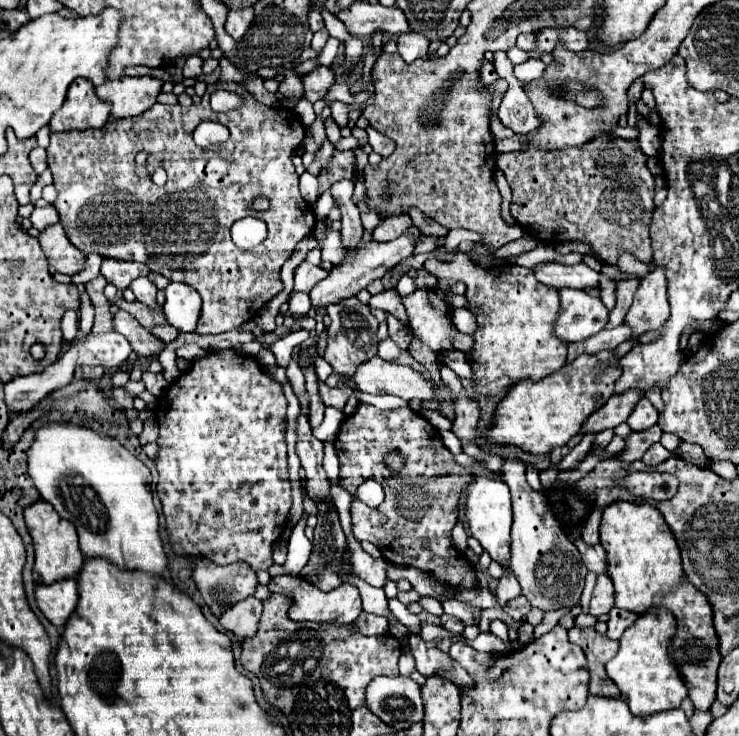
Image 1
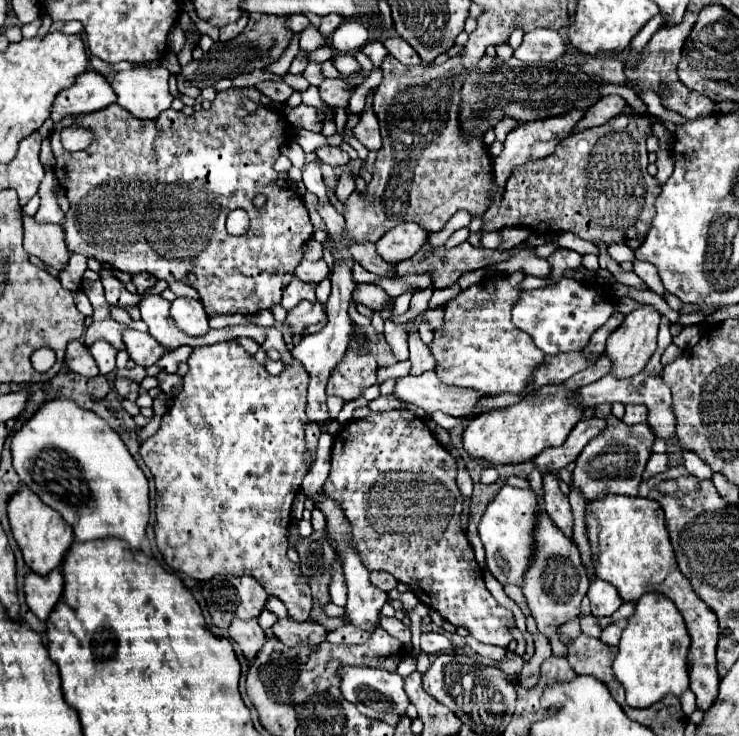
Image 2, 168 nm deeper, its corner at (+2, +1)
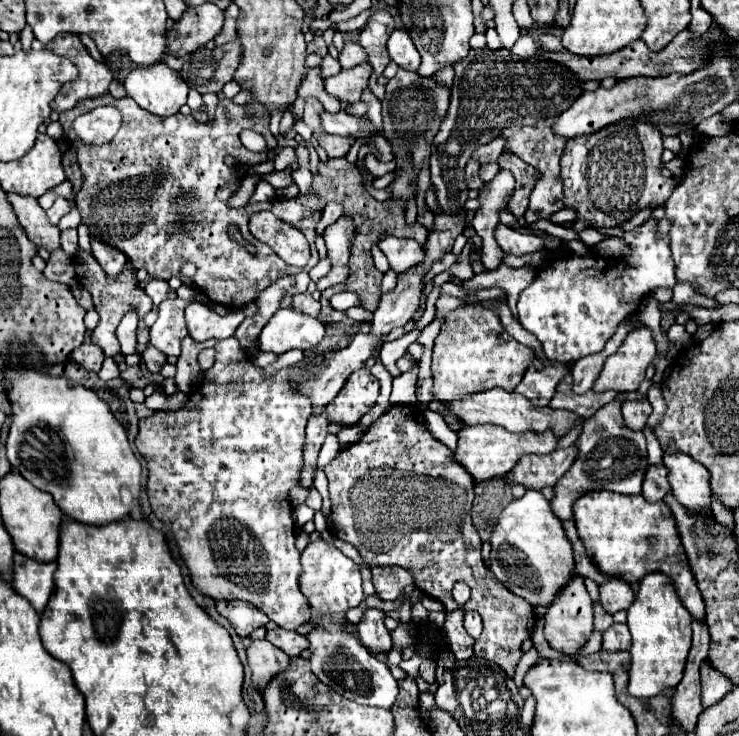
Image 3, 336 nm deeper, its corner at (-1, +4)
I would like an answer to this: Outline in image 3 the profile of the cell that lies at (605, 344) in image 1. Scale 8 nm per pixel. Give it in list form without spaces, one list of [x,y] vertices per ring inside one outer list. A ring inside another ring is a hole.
[[[533,360],[531,368],[523,376],[521,384],[517,386],[517,394],[527,396],[535,406],[549,406],[557,382],[569,372],[565,364],[555,366],[543,366],[541,360]]]

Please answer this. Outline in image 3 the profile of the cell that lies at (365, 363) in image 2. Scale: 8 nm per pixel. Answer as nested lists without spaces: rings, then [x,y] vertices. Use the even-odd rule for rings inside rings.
[[[361,368],[351,374],[347,384],[341,388],[339,396],[327,406],[327,420],[339,426],[355,426],[361,416],[365,416],[379,396],[379,382],[369,372],[369,368]]]

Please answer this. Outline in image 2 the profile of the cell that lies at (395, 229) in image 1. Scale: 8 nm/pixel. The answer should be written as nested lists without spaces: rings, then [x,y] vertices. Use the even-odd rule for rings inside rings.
[[[400,223],[376,243],[376,249],[384,261],[398,263],[418,253],[426,239],[428,231],[424,231],[418,223]]]

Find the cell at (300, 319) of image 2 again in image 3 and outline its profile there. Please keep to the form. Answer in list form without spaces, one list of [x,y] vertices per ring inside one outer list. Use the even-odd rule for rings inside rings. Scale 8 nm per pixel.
[[[279,308],[275,316],[261,330],[257,348],[261,352],[273,352],[277,356],[287,350],[309,350],[325,336],[325,326],[317,318],[303,316],[291,308]]]

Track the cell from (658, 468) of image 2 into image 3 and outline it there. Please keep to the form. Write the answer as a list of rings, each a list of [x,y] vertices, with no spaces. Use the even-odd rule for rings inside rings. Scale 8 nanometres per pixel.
[[[649,466],[643,480],[643,498],[647,502],[661,502],[671,492],[667,482],[667,468],[665,466]]]

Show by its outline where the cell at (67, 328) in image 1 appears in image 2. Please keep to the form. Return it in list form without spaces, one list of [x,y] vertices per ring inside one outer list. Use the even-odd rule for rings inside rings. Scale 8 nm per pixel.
[[[70,341],[68,349],[66,349],[66,365],[70,371],[78,373],[78,375],[86,375],[86,377],[94,377],[98,375],[98,367],[92,359],[92,355],[88,353],[86,345],[80,341]]]

